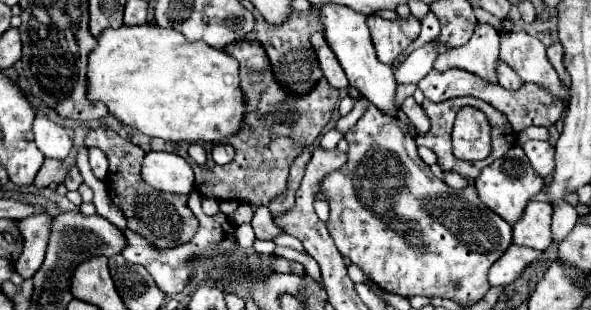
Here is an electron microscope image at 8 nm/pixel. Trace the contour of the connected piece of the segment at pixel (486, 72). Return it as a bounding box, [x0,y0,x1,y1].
[434,23,500,85]

